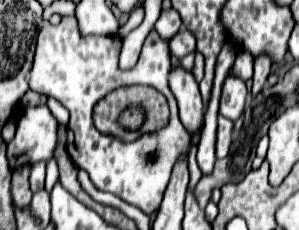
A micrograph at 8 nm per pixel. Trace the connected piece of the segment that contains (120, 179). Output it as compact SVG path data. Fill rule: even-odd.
M65 16L57 26L47 24L39 30L29 88L43 96L57 98L69 110L71 120L67 124L67 152L71 160L89 174L91 182L99 190L119 196L145 214L153 214L159 210L175 160L189 150L191 136L179 120L177 102L167 84L171 72L171 54L167 40L151 30L143 44L139 62L125 72L117 66L119 50L121 40L117 36L81 36L75 16ZM127 84L153 86L167 98L171 108L171 120L163 130L151 136L141 136L131 144L125 144L113 136L105 136L93 126L93 106L115 88ZM151 156L155 156L155 160L151 160Z

